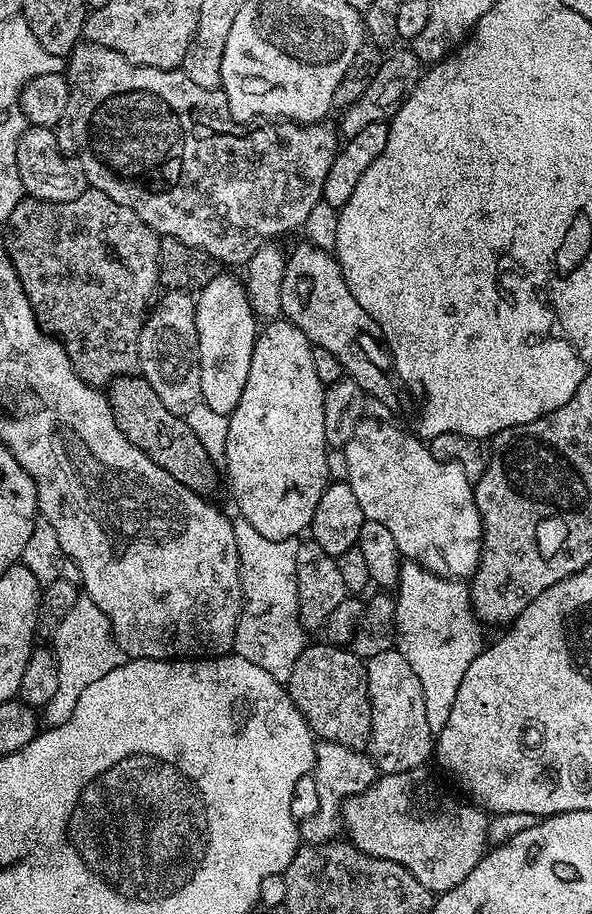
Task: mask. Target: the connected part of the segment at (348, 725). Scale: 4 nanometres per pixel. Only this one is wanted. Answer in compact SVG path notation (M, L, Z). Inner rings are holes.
M327 642L319 643L309 643L305 646L298 662L294 662L294 670L290 670L290 678L286 681L288 696L294 702L294 706L298 706L302 718L320 740L338 742L342 746L361 750L367 749L368 739L372 733L372 707L365 661L347 647Z

